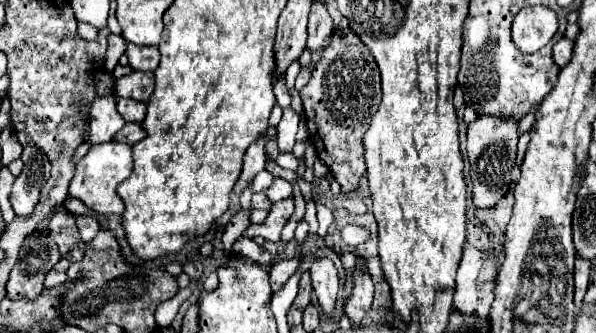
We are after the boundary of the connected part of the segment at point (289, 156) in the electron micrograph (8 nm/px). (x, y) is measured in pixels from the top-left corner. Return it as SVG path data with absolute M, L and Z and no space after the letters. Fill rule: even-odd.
M292 152L289 153L280 153L278 157L276 158L276 163L285 168L292 170L294 172L298 169L298 160L295 158Z

